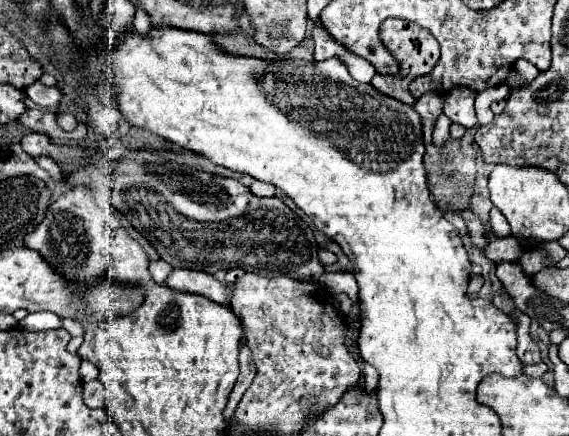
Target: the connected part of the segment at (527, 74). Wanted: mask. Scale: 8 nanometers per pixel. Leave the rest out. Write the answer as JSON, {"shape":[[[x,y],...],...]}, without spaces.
{"shape":[[[518,60],[518,62],[514,62],[514,68],[520,72],[520,76],[522,76],[522,82],[530,82],[538,72],[534,72],[534,68],[532,68],[532,64],[528,64],[526,60]]]}

